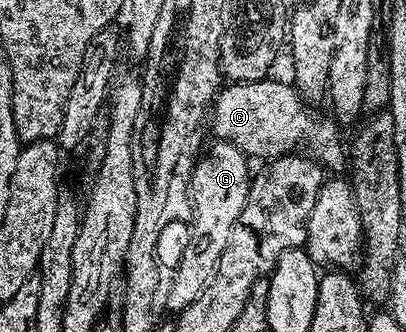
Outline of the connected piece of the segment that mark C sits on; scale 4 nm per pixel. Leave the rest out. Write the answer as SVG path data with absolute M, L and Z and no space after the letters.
M267 76L258 82L236 82L219 89L212 109L208 114L209 129L214 129L214 138L233 142L237 150L251 159L283 158L286 154L305 152L327 171L338 172L347 165L348 150L342 147L339 123L333 117L317 114L302 101L298 91L289 81L273 82Z

